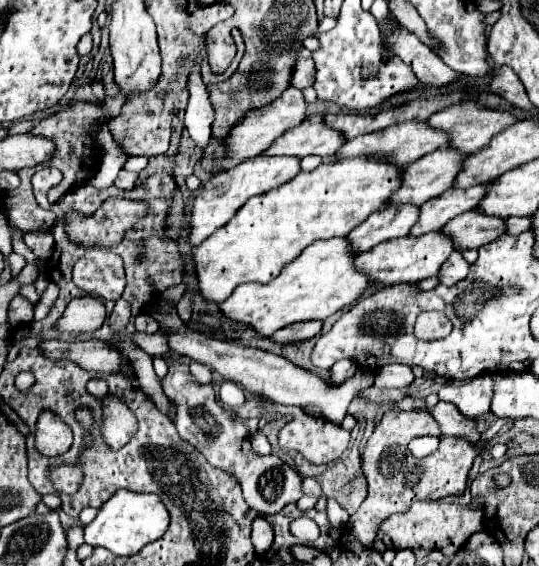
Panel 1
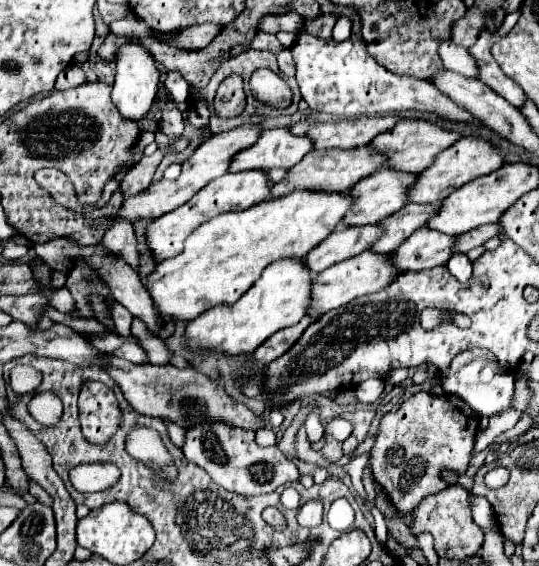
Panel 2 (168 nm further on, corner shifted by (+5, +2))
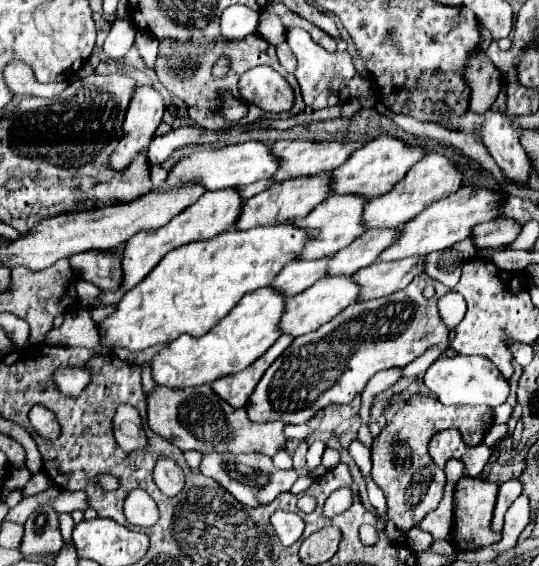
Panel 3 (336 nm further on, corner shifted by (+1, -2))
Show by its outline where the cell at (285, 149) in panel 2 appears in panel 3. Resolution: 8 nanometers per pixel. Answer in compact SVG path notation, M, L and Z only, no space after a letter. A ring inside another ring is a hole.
M248 140L240 144L230 144L214 150L198 150L190 156L182 158L170 172L168 182L160 188L166 190L178 182L198 182L206 190L220 190L228 186L240 186L240 184L252 184L256 180L268 180L272 178L280 168L280 160L268 152L268 146L258 140Z

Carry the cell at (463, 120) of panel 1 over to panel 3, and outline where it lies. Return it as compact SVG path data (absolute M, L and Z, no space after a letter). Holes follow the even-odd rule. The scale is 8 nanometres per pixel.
M378 136L374 138L370 144L366 144L364 148L356 150L346 164L342 164L342 168L336 168L332 174L332 192L336 194L362 194L366 198L374 198L374 196L382 196L386 192L390 192L390 188L394 188L394 184L398 180L402 180L402 176L406 176L406 172L418 162L422 160L422 156L426 156L426 148L424 146L414 146L414 144L406 144L404 140L396 138L396 136Z

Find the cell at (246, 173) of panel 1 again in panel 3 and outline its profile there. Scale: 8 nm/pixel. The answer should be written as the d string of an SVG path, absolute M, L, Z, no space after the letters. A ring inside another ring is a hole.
M234 188L214 190L214 192L206 192L204 196L200 196L198 202L188 206L184 212L174 216L166 226L158 228L156 232L154 230L150 230L150 232L142 230L136 236L132 236L126 242L124 260L122 260L122 268L124 268L124 276L126 276L124 288L122 288L122 292L102 292L98 306L118 302L124 296L126 288L134 288L134 284L142 282L148 276L148 272L158 264L158 260L162 260L162 256L166 256L170 250L184 246L184 244L190 244L190 242L196 242L196 240L206 240L206 238L212 238L220 232L230 230L238 222L240 210L242 210L242 196L238 194L238 190L234 190Z

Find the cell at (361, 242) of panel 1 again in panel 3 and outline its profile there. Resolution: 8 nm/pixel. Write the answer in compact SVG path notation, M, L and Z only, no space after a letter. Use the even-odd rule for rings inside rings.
M324 256L324 260L296 260L286 264L282 272L274 278L272 286L278 288L284 296L300 294L302 290L310 288L314 282L326 276L326 268L332 256Z

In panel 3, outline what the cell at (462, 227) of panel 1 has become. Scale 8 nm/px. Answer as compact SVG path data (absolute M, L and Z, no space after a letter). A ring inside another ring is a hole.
M410 256L394 262L380 262L358 270L354 280L362 286L362 294L358 300L372 300L380 296L388 296L400 288L406 288L412 278L424 272L426 256Z

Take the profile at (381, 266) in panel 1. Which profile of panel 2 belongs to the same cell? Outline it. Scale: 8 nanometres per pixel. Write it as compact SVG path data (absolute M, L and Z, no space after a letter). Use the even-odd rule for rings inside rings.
M366 250L358 256L352 256L350 260L344 260L342 264L334 264L334 266L326 268L324 272L314 274L308 316L312 320L316 320L316 318L324 316L326 312L348 304L356 296L378 292L386 284L390 284L390 280L394 280L394 276L398 276L398 270L390 264L390 254L376 254L376 252L370 252L370 250Z

